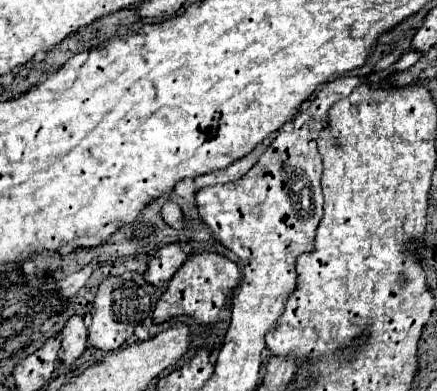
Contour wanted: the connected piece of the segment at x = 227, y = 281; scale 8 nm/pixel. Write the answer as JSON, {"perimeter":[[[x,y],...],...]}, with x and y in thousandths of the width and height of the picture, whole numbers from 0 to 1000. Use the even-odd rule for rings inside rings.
{"perimeter":[[[492,645],[437,650],[428,670],[400,696],[391,721],[382,726],[382,742],[364,762],[350,793],[350,824],[373,829],[400,808],[437,808],[465,834],[487,834],[497,824],[506,788],[519,772],[524,747],[547,726],[547,716],[551,716],[551,696],[542,675],[529,670],[524,660]]]}

